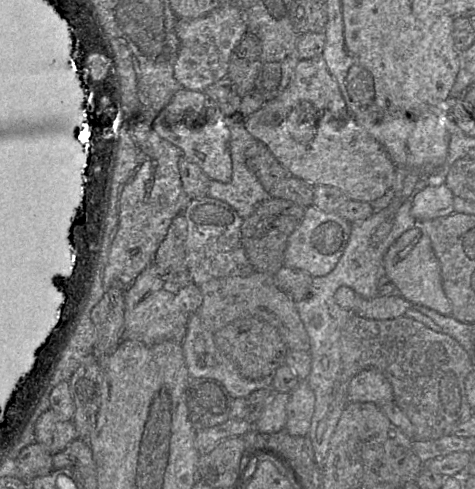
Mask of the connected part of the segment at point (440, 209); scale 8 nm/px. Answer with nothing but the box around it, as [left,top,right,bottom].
[411,183,454,222]

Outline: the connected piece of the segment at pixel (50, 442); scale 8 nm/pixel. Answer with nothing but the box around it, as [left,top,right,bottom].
[35,409,78,455]

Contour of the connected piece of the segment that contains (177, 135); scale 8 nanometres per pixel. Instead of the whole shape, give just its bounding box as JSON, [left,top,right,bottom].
[154,88,231,183]

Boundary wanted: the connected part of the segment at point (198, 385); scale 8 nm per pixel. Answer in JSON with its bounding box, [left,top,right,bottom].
[185,374,233,429]

